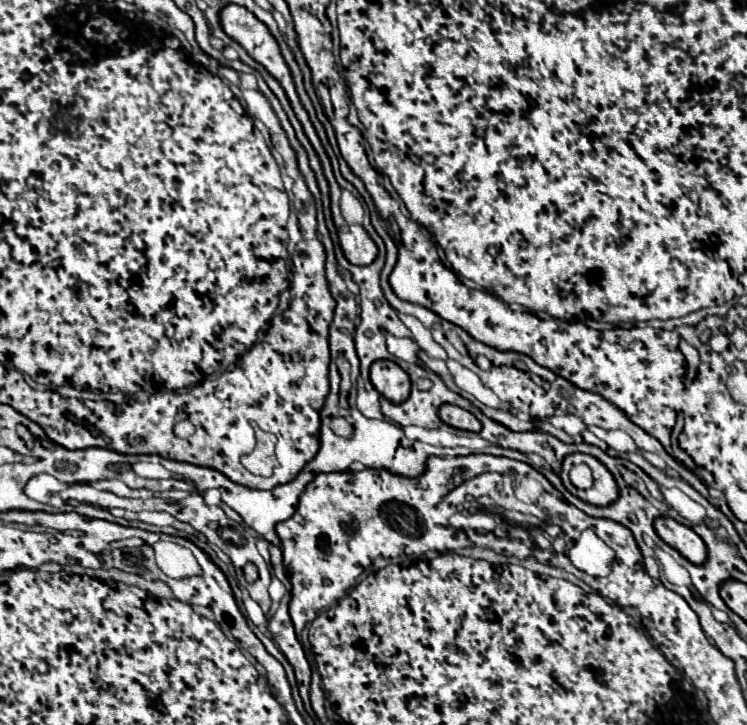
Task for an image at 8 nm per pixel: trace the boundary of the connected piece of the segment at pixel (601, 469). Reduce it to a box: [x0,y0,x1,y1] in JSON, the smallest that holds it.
[562,453,618,505]

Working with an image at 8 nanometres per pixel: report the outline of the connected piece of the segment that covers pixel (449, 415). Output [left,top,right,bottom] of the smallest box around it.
[440,405,482,433]

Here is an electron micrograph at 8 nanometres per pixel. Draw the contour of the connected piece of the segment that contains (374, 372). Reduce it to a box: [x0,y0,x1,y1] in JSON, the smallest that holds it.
[370,361,410,403]

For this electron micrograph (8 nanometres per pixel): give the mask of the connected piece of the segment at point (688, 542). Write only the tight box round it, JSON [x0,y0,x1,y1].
[654,517,706,563]

